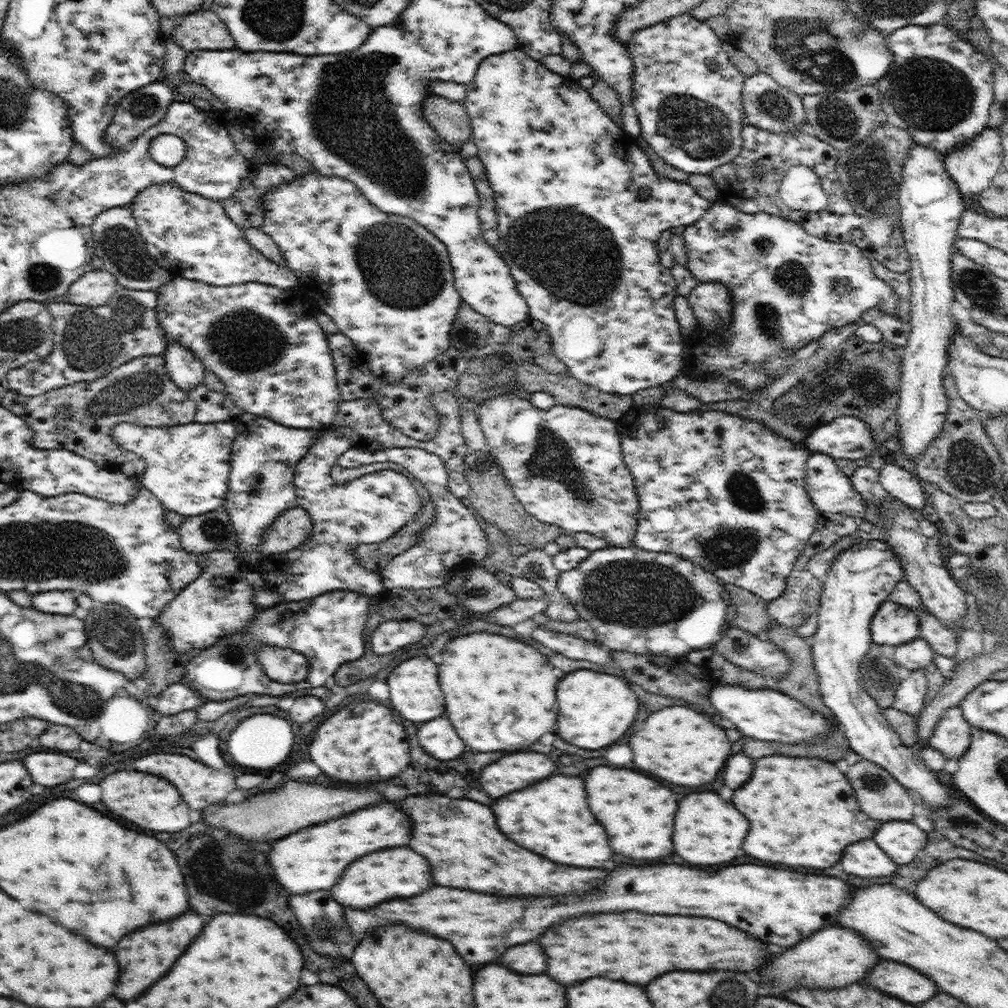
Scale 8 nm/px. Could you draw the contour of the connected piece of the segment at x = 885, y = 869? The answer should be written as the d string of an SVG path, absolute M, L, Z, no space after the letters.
M862 840L848 846L840 862L848 874L862 878L890 876L896 872L896 864L878 848L874 840Z

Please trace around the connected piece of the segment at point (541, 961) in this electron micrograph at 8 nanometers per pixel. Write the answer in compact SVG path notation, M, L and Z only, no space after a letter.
M536 942L518 944L502 956L502 964L520 974L542 974L546 970L546 954Z

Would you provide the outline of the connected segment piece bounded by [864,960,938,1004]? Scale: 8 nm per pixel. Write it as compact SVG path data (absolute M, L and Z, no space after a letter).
M880 960L864 980L886 994L914 1004L924 1002L938 992L936 984L932 984L928 976L922 976L914 968L894 960Z

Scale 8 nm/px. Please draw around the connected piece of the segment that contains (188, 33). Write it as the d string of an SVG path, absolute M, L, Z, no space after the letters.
M197 10L179 18L171 39L187 52L234 49L235 40L213 10Z

